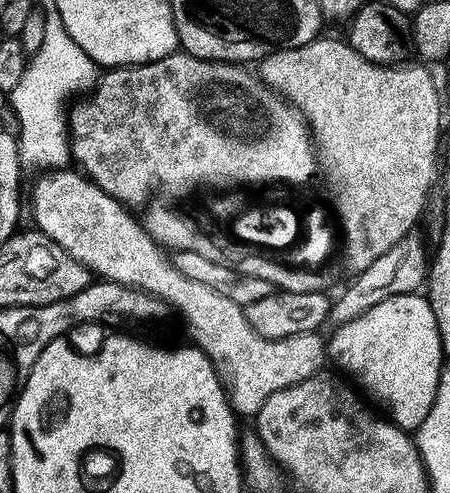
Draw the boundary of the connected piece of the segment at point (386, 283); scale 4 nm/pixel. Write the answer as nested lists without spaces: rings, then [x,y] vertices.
[[[412,230],[408,236],[401,238],[401,242],[397,242],[397,246],[389,246],[389,250],[385,250],[385,254],[381,254],[381,258],[377,258],[377,262],[373,262],[373,266],[358,273],[357,278],[352,279],[355,281],[347,289],[342,289],[338,293],[343,304],[335,300],[334,302],[339,305],[339,308],[332,304],[331,309],[334,310],[335,316],[328,314],[327,317],[335,320],[335,329],[337,329],[341,326],[339,320],[349,322],[347,316],[357,318],[361,314],[365,314],[365,310],[377,306],[377,302],[381,302],[385,298],[410,292],[418,293],[424,287],[428,275],[429,252],[423,249],[418,231]]]

